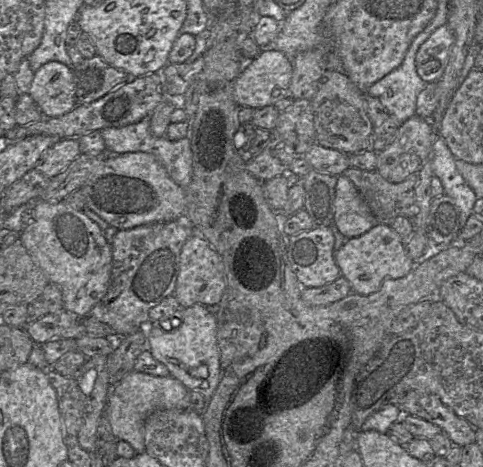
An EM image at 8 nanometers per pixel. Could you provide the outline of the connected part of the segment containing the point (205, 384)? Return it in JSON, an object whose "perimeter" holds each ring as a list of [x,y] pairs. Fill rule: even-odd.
{"perimeter":[[[195,304],[191,307],[180,308],[178,312],[174,313],[174,315],[170,317],[170,319],[171,319],[171,322],[173,323],[173,330],[171,331],[165,331],[161,326],[162,321],[166,319],[160,319],[159,322],[153,322],[153,328],[148,337],[150,352],[157,361],[159,361],[160,363],[162,363],[167,367],[167,369],[169,370],[170,376],[180,381],[189,391],[198,391],[202,393],[207,400],[210,400],[220,383],[220,380],[222,378],[222,373],[223,373],[223,367],[220,362],[220,352],[219,352],[218,341],[217,341],[217,318],[215,315],[209,312],[206,306],[202,304]]]}

